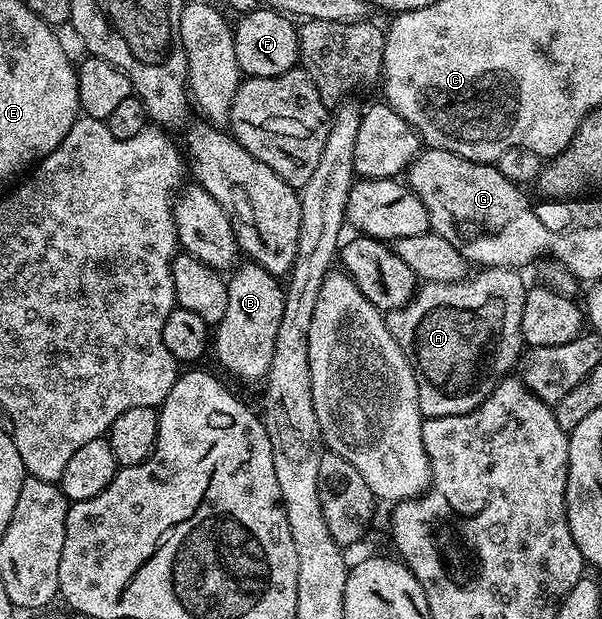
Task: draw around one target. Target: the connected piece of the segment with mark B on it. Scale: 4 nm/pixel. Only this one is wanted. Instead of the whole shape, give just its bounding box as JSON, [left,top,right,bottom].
[212,262,286,384]

